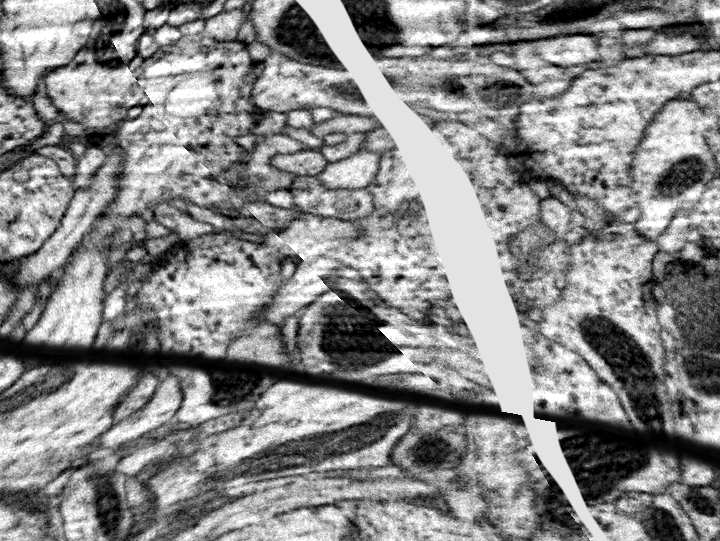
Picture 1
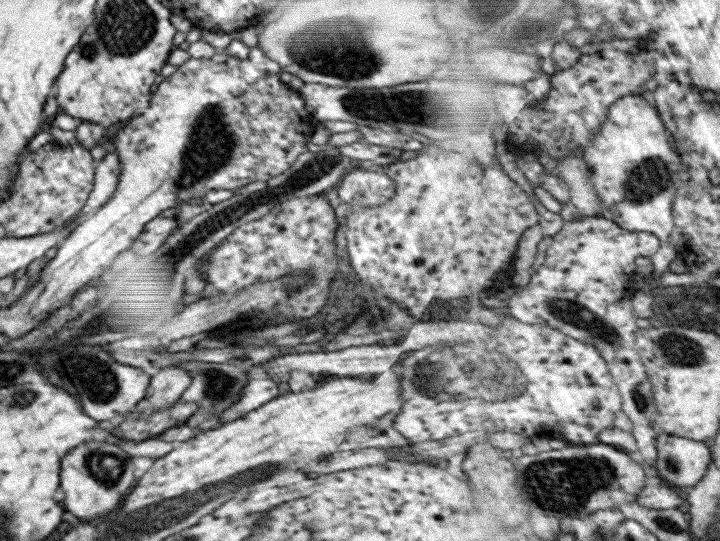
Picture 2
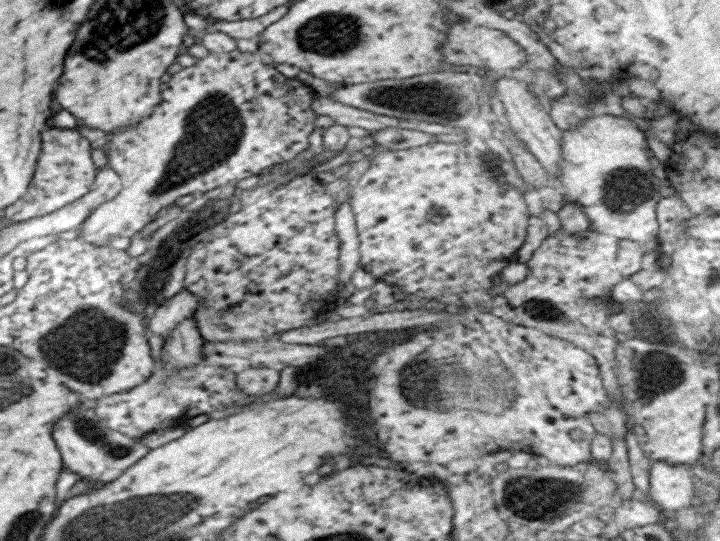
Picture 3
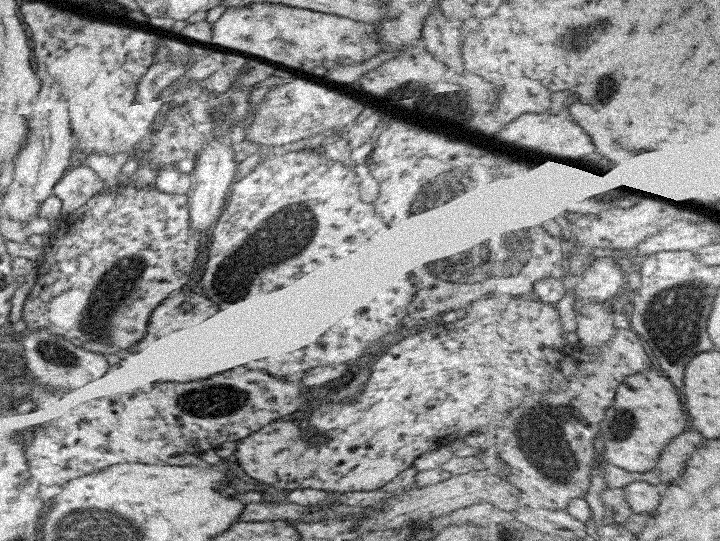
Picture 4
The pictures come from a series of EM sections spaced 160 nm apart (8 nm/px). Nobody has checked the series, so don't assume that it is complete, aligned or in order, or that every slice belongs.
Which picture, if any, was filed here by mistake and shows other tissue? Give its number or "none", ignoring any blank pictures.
none

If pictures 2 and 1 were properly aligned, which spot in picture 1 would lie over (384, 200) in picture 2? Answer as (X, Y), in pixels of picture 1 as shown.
(347, 208)

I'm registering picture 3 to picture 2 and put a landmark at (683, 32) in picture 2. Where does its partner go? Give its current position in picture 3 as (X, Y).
(684, 54)

